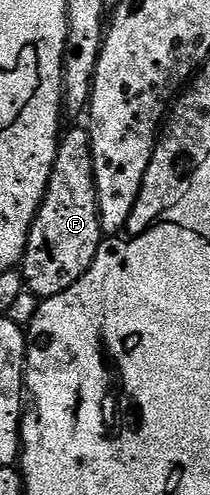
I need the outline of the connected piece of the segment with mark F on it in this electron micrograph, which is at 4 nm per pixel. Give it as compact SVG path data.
M83 126L72 127L69 131L67 128L63 132L52 166L52 175L48 179L48 191L44 194L39 211L36 212L32 228L28 230L28 244L22 260L22 276L27 290L45 300L70 289L83 277L86 269L90 269L101 242L100 201L96 198L96 174L92 168L92 138Z

